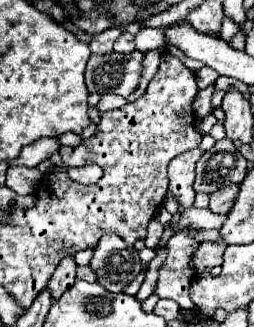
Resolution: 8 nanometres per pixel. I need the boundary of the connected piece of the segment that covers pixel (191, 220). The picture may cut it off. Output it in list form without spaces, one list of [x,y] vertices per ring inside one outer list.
[[[196,207],[186,209],[186,213],[180,215],[178,223],[176,223],[174,227],[170,227],[170,229],[164,231],[164,235],[162,235],[156,251],[158,251],[160,247],[164,247],[166,241],[168,241],[174,233],[178,233],[178,229],[186,229],[186,227],[194,227],[194,229],[220,229],[224,221],[226,221],[226,215],[216,215],[216,213],[208,211],[208,209],[196,209]]]

